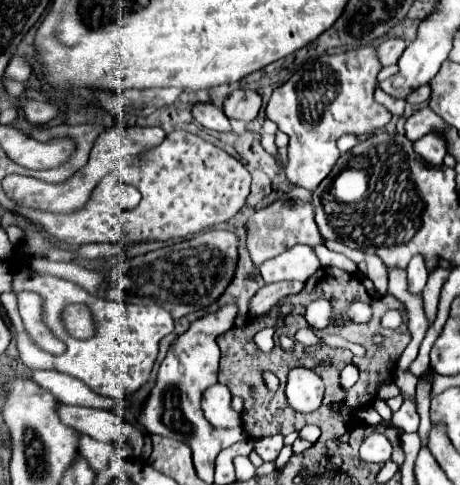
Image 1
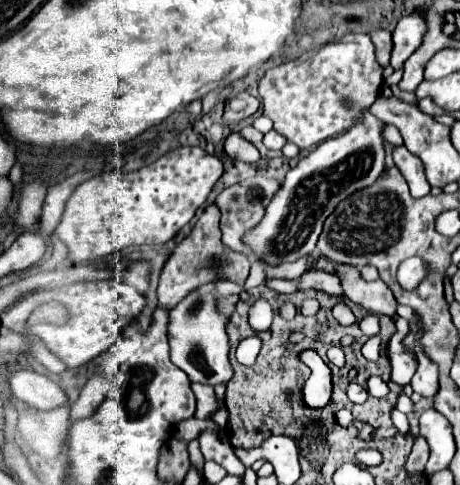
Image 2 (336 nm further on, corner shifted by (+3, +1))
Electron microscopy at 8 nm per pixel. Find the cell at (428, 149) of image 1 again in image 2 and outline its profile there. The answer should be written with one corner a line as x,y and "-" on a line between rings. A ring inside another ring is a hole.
395,146
393,148
393,162
401,170
403,178
407,180
413,198
423,198
429,194
431,186
425,178
425,170
423,170
419,158
415,158
405,146

